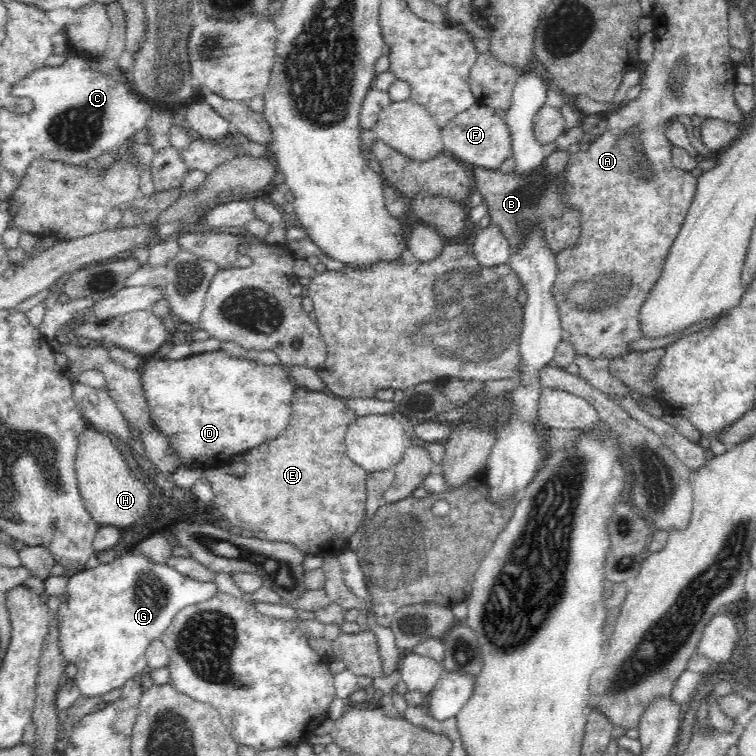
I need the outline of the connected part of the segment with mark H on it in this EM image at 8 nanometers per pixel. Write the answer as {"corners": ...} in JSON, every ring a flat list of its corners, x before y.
{"corners":[[89,427,78,437,75,471,86,510,99,525,130,526,132,522,149,514,150,490,146,487,146,480,132,477,124,456,116,449,106,432]]}

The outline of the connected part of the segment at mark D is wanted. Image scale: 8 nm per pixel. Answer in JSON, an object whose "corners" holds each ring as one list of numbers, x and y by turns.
{"corners":[[222,349,180,360,161,359,154,354,152,360,144,364,140,378,152,425,168,439,169,447,179,458,179,466,195,469,228,464,232,456,244,455,254,447,278,438,288,427,293,394,298,387,290,376,290,367,263,365,250,356,235,357]]}

